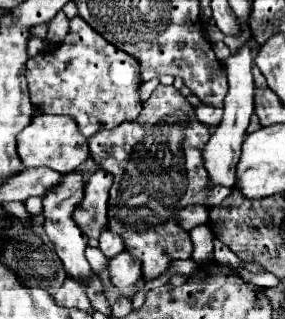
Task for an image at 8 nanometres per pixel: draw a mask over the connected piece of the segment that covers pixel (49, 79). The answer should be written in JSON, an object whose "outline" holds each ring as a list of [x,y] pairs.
{"outline":[[[82,16],[70,18],[70,30],[64,42],[28,60],[26,80],[30,88],[30,100],[40,112],[72,116],[82,136],[86,138],[100,130],[111,130],[126,120],[134,120],[142,112],[142,100],[140,100],[142,78],[140,78],[138,60],[130,58],[130,54],[126,54],[124,50],[118,50],[114,44],[102,38],[102,34],[98,34]]]}

